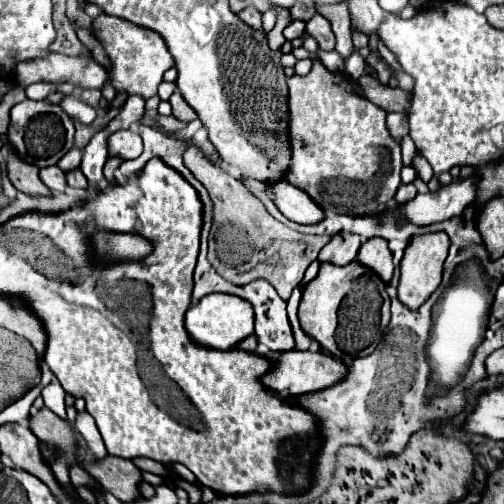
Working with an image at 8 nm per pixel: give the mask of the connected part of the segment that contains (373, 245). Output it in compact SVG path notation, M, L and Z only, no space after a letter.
M373 237L369 241L365 241L359 249L359 255L357 255L357 263L371 269L373 273L377 273L385 285L391 283L393 279L393 255L387 247L387 241L381 239L381 237Z

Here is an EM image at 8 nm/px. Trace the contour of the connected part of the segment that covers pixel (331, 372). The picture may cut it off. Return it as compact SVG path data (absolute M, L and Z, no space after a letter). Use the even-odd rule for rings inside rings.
M285 351L277 357L271 373L267 373L263 377L265 387L273 389L275 393L283 395L283 397L299 397L305 393L315 393L315 391L323 391L329 389L333 385L337 385L339 381L343 381L349 375L349 367L345 363L341 363L339 359L333 359L327 353L321 351Z

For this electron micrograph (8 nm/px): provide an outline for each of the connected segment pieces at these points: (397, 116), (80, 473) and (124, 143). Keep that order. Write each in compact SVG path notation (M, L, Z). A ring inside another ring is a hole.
M387 113L387 129L395 141L401 141L403 137L407 137L409 135L407 115L405 113Z
M69 467L69 477L71 477L71 483L75 485L75 487L79 487L79 485L83 485L83 487L95 487L95 479L85 471L85 469L81 469L81 467Z
M129 129L115 131L107 139L109 157L119 157L123 161L129 161L129 159L137 159L141 155L141 149L143 149L141 137Z

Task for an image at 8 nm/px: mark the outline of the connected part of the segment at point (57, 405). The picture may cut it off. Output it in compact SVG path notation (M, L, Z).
M51 381L41 389L41 397L47 409L51 409L57 417L65 419L65 391L57 381Z

